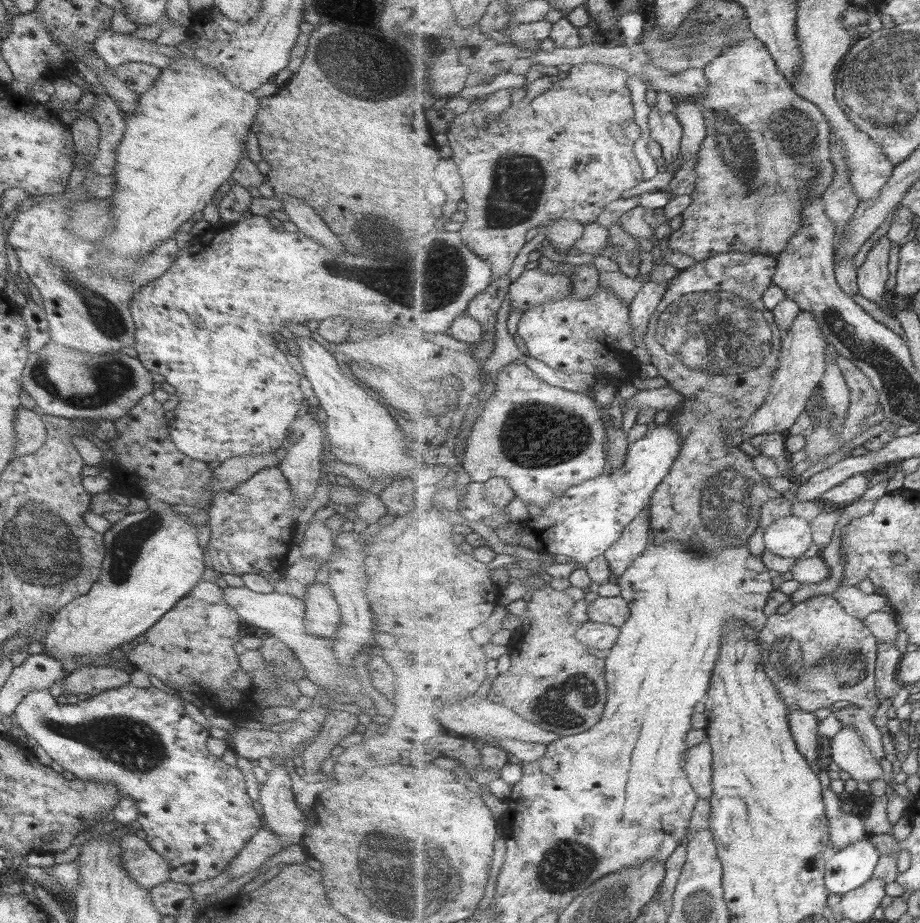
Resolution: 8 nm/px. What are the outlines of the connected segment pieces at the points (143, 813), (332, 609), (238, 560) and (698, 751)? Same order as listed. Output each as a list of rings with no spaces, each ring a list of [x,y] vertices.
[[[127,684],[117,688],[110,688],[106,691],[99,692],[99,694],[88,696],[85,700],[75,705],[57,703],[55,697],[51,696],[46,688],[35,689],[25,694],[17,703],[15,710],[12,712],[12,718],[25,737],[35,740],[35,744],[37,744],[45,754],[48,754],[49,758],[51,758],[55,764],[59,764],[63,770],[71,772],[75,780],[89,780],[97,784],[100,782],[114,784],[121,797],[126,796],[134,800],[137,809],[136,820],[139,822],[139,826],[141,826],[142,830],[141,836],[151,847],[151,850],[154,850],[167,861],[169,867],[167,881],[188,885],[218,876],[224,872],[224,868],[228,866],[229,861],[239,850],[244,847],[244,844],[263,826],[262,819],[255,813],[251,805],[251,800],[247,796],[245,781],[241,771],[235,766],[223,763],[220,757],[211,755],[205,748],[205,741],[210,735],[209,730],[202,728],[199,724],[191,720],[185,713],[183,706],[180,705],[179,697],[165,693],[152,685],[148,688],[137,688]]]
[[[313,582],[305,587],[303,625],[307,635],[333,639],[337,635],[339,612],[327,586]]]
[[[276,466],[258,470],[235,488],[212,495],[206,514],[209,539],[203,548],[204,568],[214,570],[222,577],[269,573],[275,570],[281,571],[284,568],[286,554],[292,544],[291,532],[295,529],[295,518],[299,510],[292,499],[285,477]]]
[[[709,739],[698,745],[692,745],[686,752],[685,769],[690,778],[691,784],[695,787],[701,799],[711,800],[713,796],[712,778],[714,750]]]

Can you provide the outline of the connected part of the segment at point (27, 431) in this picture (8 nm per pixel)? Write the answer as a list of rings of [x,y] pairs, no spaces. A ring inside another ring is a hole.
[[[19,407],[12,422],[14,441],[10,458],[25,456],[37,450],[46,437],[46,430],[40,416],[32,410]]]

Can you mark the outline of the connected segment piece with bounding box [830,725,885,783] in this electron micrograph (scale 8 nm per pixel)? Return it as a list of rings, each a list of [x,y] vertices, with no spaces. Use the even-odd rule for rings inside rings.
[[[847,725],[830,740],[833,761],[854,780],[873,782],[885,776],[879,759],[865,744],[855,725]]]

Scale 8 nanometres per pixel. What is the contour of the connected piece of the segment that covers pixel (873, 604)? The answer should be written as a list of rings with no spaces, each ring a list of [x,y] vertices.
[[[844,577],[839,581],[839,586],[832,596],[843,605],[847,613],[863,622],[873,613],[881,612],[887,604],[887,598],[882,594],[877,592],[872,595],[865,594],[863,590],[859,590],[855,586],[845,585]]]

